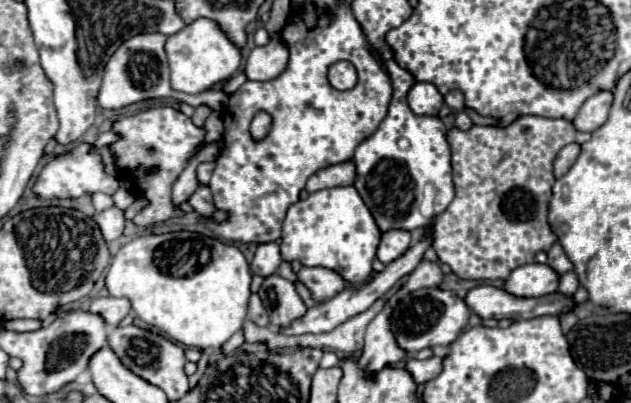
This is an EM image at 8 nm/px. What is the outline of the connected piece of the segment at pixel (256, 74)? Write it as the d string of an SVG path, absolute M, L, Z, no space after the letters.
M271 38L267 46L255 48L247 60L245 72L249 80L273 80L289 62L289 48L281 38Z

